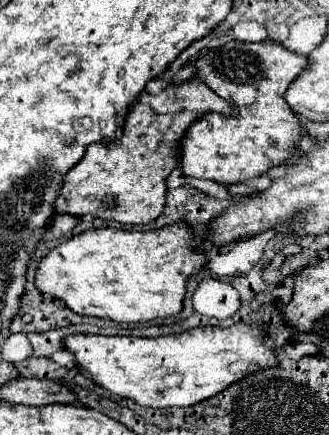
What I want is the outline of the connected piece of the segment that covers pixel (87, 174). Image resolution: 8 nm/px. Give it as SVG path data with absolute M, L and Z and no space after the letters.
M194 77L192 81L184 81L182 85L168 85L156 95L142 91L138 101L130 107L124 135L106 145L102 143L88 145L84 159L74 167L74 171L68 171L68 175L64 177L60 199L56 199L56 211L78 215L78 217L92 215L100 219L114 219L114 221L132 223L132 225L152 223L154 219L160 217L164 209L166 193L168 193L166 179L180 163L180 143L188 127L206 113L232 115L232 107L222 97L218 97L210 87L206 87L206 83L202 83L198 77Z

